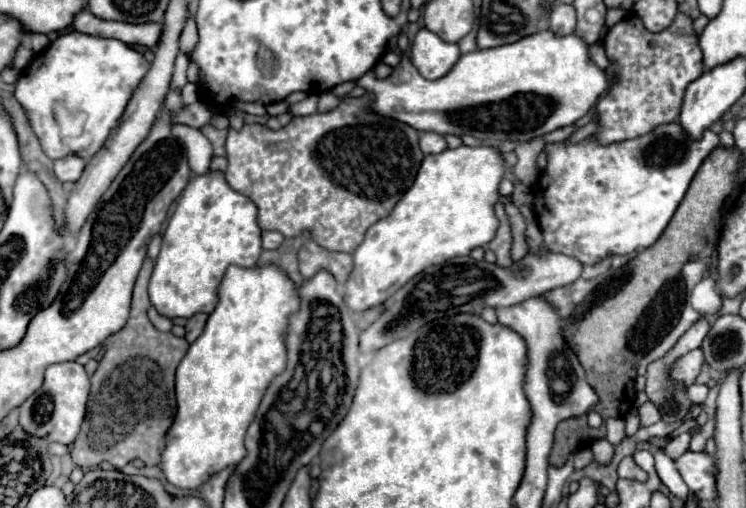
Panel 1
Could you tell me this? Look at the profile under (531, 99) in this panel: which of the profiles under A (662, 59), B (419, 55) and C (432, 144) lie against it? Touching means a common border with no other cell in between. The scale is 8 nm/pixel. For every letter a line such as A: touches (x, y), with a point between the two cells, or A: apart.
A: touches (604, 94)
B: touches (426, 77)
C: touches (432, 131)

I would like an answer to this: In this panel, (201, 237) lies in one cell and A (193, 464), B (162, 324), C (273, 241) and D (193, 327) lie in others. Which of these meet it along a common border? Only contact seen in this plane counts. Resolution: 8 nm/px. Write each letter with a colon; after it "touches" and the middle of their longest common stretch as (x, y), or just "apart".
A: touches (223, 277)
B: touches (160, 313)
C: touches (261, 240)
D: touches (198, 313)

